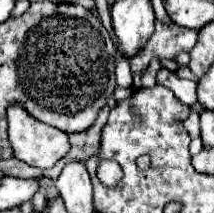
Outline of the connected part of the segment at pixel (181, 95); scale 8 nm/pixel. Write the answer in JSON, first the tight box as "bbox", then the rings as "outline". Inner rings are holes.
{"bbox":[158,69,196,105],"outline":[[[160,69],[158,73],[158,83],[168,87],[178,101],[186,103],[186,105],[194,105],[196,103],[196,83],[188,81],[188,79],[180,79],[176,73],[168,71],[168,69]]]}

